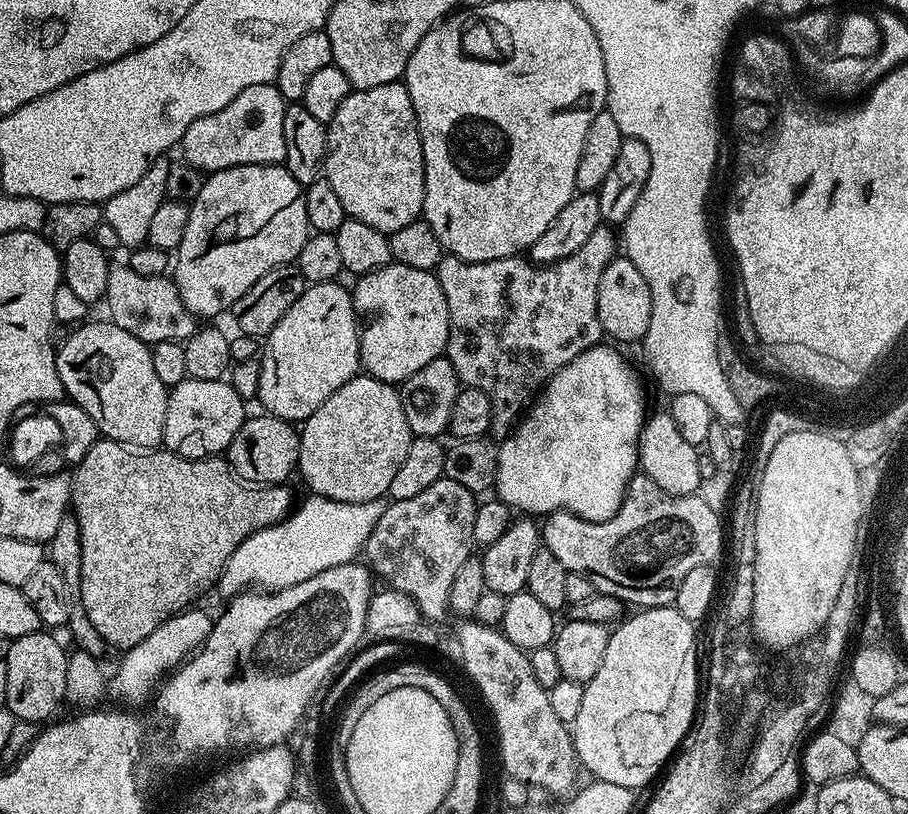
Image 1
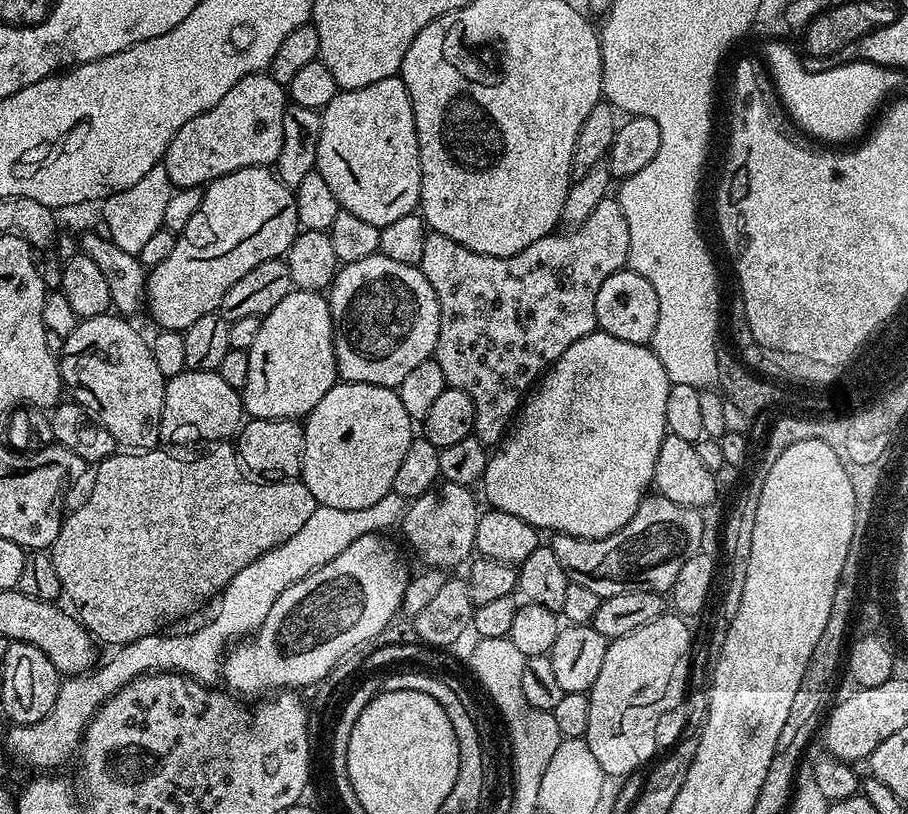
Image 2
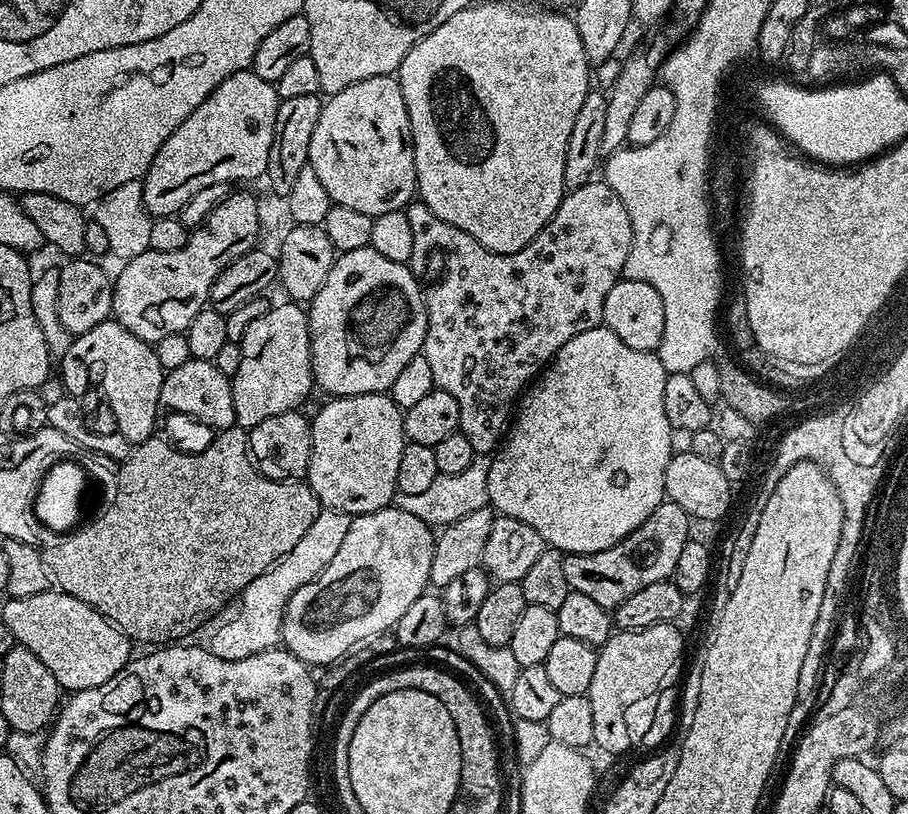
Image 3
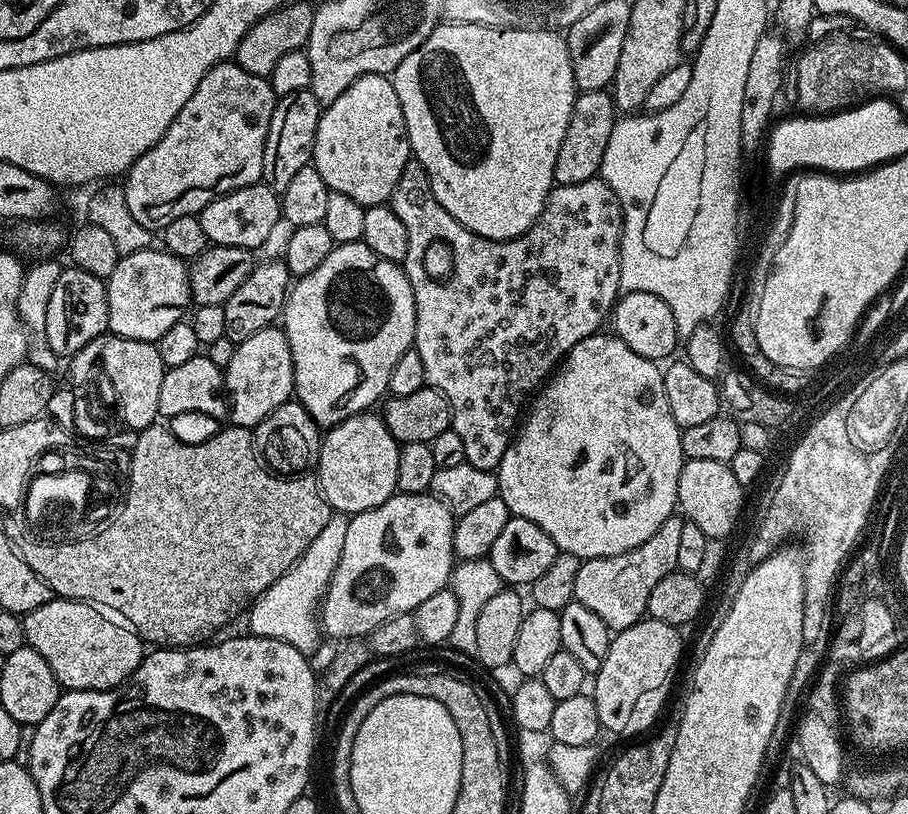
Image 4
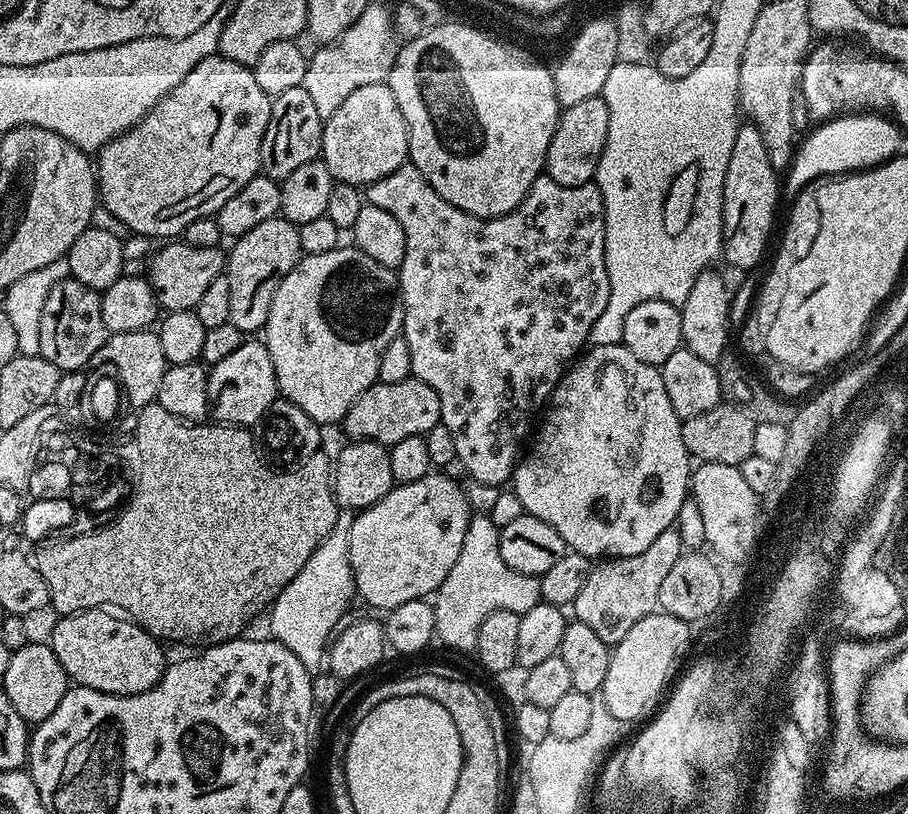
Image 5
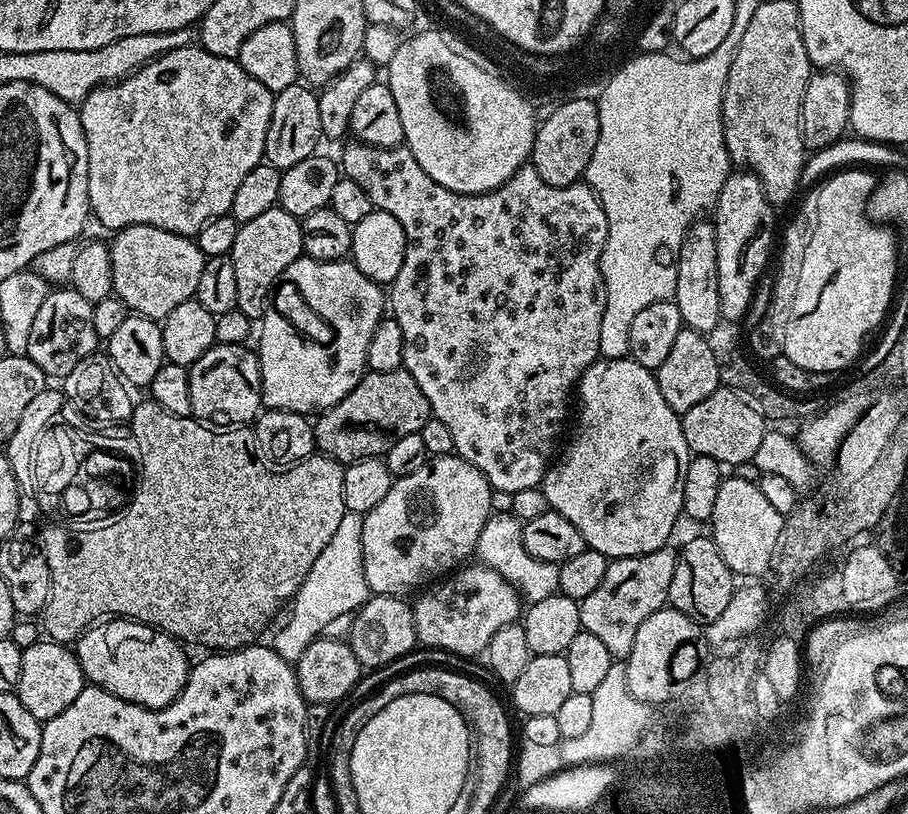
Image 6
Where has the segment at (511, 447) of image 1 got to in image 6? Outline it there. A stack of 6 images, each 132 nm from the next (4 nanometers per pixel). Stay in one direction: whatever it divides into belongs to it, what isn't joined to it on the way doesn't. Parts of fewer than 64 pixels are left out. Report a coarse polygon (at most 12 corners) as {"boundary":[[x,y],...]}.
{"boundary":[[597,358],[549,509],[609,558],[665,547],[690,453],[655,371]]}

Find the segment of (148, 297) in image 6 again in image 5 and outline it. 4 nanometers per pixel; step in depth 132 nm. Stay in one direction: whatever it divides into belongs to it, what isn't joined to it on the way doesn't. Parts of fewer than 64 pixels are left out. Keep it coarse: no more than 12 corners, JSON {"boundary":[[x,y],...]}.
{"boundary":[[168,242],[146,279],[165,313],[190,312],[225,271],[220,248]]}

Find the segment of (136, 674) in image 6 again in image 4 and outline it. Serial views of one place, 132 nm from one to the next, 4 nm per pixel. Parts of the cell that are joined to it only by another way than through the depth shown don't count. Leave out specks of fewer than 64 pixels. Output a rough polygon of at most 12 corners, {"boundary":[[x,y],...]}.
{"boundary":[[87,600],[22,619],[27,647],[64,690],[132,677],[145,641]]}

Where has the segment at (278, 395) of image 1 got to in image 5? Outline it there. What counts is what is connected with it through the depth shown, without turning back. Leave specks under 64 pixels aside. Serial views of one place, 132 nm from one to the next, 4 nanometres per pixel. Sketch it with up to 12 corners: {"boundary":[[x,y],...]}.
{"boundary":[[259,339],[211,365],[210,416],[259,425],[278,399],[274,362]]}

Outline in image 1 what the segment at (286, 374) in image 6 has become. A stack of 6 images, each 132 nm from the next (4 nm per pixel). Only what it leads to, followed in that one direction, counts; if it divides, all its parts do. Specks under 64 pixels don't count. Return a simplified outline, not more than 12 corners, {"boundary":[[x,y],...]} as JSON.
{"boundary":[[393,262],[351,289],[360,366],[399,386],[445,355],[435,271]]}

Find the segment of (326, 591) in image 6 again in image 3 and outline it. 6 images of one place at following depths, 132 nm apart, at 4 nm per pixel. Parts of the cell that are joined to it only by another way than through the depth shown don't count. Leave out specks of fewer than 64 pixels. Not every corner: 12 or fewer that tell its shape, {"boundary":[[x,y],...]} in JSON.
{"boundary":[[321,507],[310,530],[240,593],[211,652],[277,647],[290,598],[342,547],[352,517]]}

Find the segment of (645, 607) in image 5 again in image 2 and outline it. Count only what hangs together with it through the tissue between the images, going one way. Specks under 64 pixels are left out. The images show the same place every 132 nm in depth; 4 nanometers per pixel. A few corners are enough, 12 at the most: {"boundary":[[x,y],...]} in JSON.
{"boundary":[[649,494],[622,530],[556,534],[569,581],[664,594],[700,551],[697,509]]}

